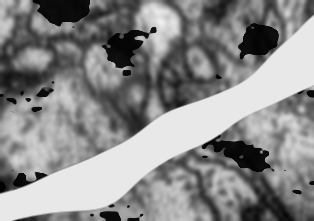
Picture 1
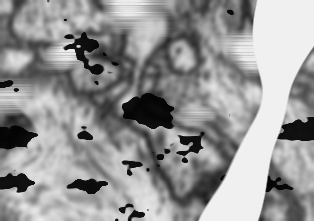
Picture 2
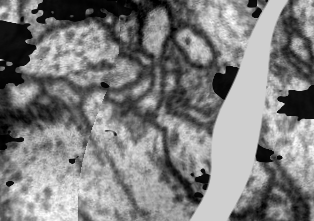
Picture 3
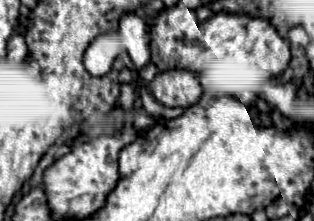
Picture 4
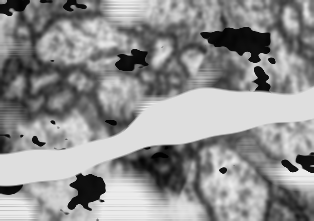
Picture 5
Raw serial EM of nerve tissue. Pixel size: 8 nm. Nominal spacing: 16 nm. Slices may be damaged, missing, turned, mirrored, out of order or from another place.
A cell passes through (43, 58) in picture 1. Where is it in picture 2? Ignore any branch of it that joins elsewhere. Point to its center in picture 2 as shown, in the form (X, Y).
(9, 63)

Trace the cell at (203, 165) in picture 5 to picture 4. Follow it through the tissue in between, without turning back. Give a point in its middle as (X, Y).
(78, 183)

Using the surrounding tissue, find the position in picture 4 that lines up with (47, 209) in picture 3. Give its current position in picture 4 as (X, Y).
(236, 185)

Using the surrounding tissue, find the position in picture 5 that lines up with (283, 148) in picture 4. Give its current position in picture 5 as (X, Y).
(32, 129)

